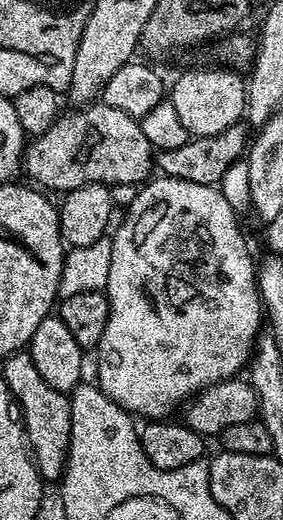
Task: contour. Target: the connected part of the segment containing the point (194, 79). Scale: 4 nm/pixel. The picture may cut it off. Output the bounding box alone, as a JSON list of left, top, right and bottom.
[170,66,246,137]

